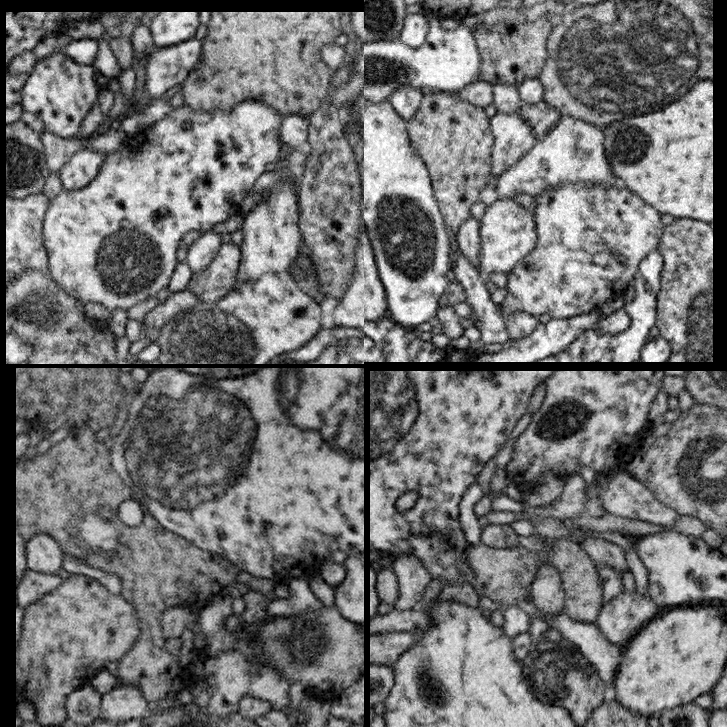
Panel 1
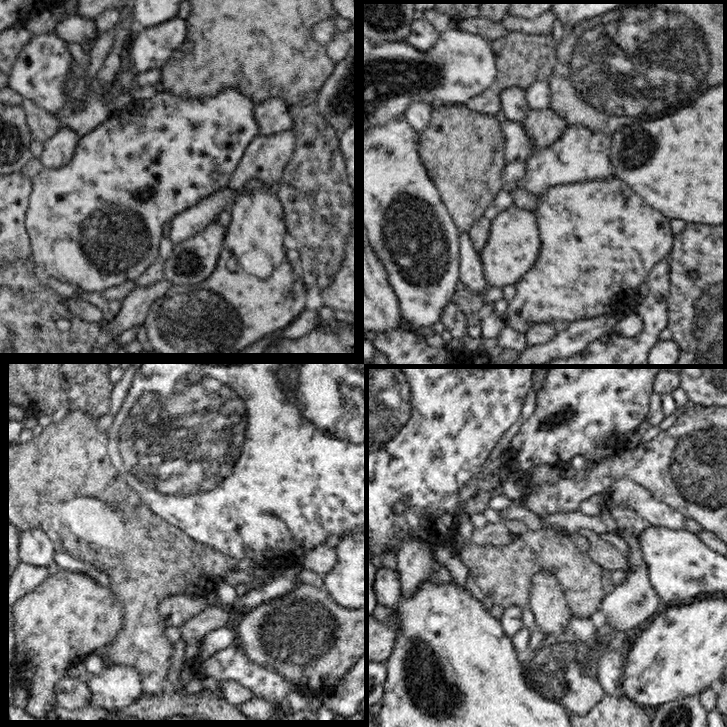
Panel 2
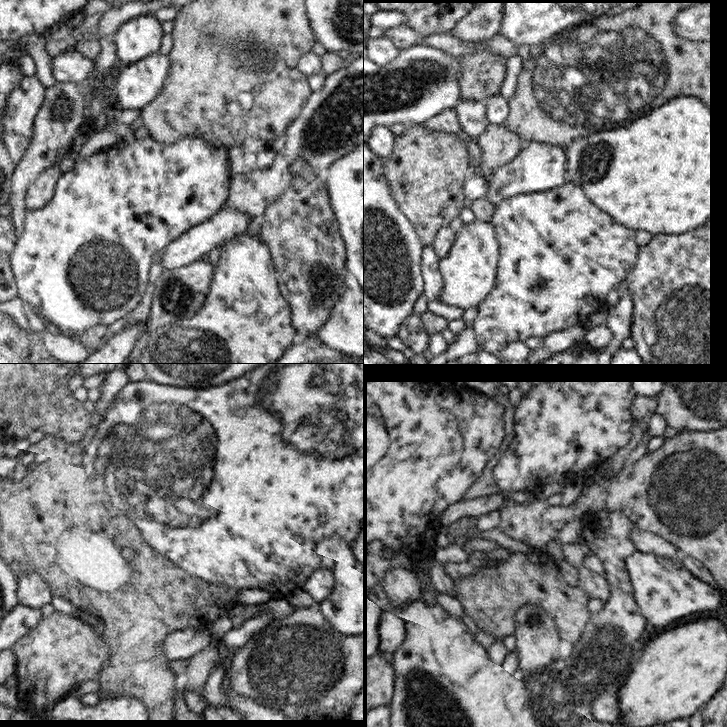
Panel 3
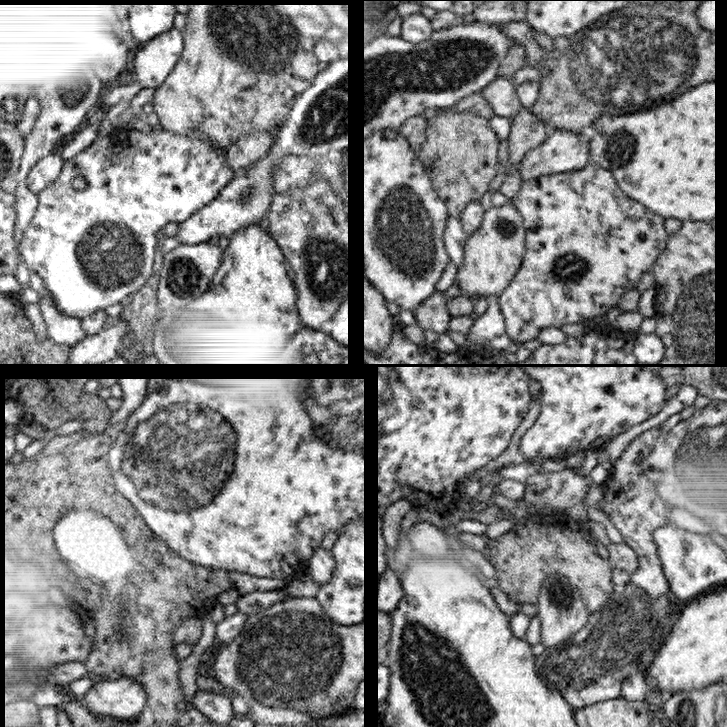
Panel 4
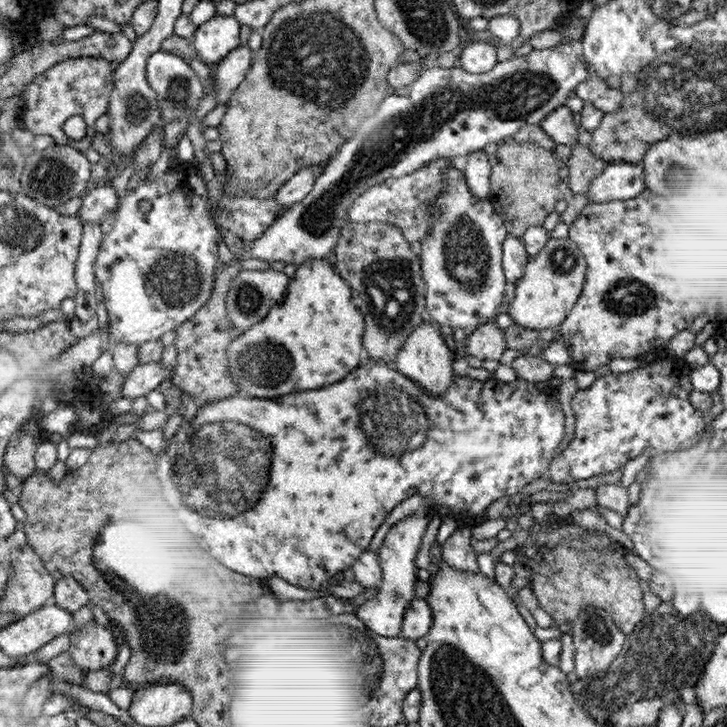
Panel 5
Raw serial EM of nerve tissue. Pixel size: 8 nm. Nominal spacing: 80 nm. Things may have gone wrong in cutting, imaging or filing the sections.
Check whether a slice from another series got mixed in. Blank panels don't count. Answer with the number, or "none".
none

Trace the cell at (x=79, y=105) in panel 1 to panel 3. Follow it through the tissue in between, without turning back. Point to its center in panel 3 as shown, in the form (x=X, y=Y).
(x=28, y=97)

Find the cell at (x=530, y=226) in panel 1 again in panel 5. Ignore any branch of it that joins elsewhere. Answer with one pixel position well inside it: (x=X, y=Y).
(x=552, y=281)

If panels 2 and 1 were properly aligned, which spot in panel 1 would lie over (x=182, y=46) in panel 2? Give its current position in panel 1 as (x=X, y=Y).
(x=197, y=68)

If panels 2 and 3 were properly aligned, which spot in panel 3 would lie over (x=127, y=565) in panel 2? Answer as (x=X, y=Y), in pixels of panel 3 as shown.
(x=125, y=601)

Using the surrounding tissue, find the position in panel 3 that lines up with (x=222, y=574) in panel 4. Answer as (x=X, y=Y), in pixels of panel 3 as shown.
(x=223, y=585)

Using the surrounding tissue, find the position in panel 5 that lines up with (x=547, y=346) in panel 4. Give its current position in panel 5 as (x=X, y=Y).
(x=608, y=374)

